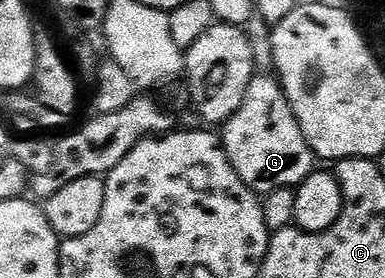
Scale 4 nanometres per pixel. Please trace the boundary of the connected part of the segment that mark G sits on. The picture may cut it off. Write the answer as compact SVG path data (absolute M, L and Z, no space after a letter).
M269 73L254 74L239 109L223 125L223 146L235 173L258 193L284 187L296 189L315 170L315 156L303 137L289 98Z

